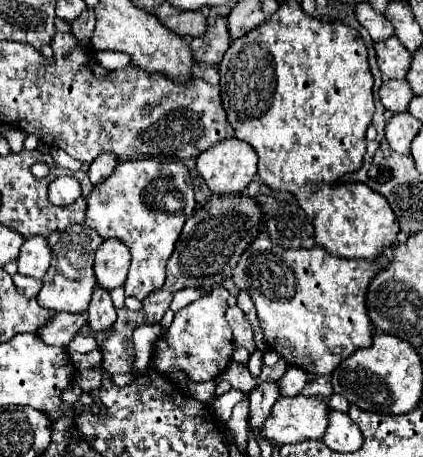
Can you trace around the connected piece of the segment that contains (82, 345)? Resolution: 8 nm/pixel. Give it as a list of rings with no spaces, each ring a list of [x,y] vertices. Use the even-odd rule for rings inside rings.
[[[77,334],[77,336],[71,340],[71,344],[67,346],[67,350],[75,350],[75,352],[81,352],[81,354],[87,354],[87,352],[91,352],[91,350],[95,350],[95,348],[97,348],[95,338],[93,338],[93,336],[81,336],[81,334]]]

